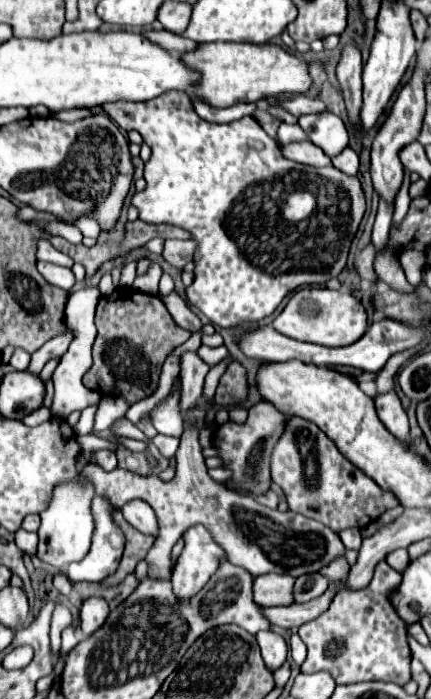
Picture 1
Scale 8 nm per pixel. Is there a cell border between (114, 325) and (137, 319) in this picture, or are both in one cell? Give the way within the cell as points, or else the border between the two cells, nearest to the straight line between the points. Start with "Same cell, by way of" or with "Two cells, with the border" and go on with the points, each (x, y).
Same cell, by way of (126, 322)

